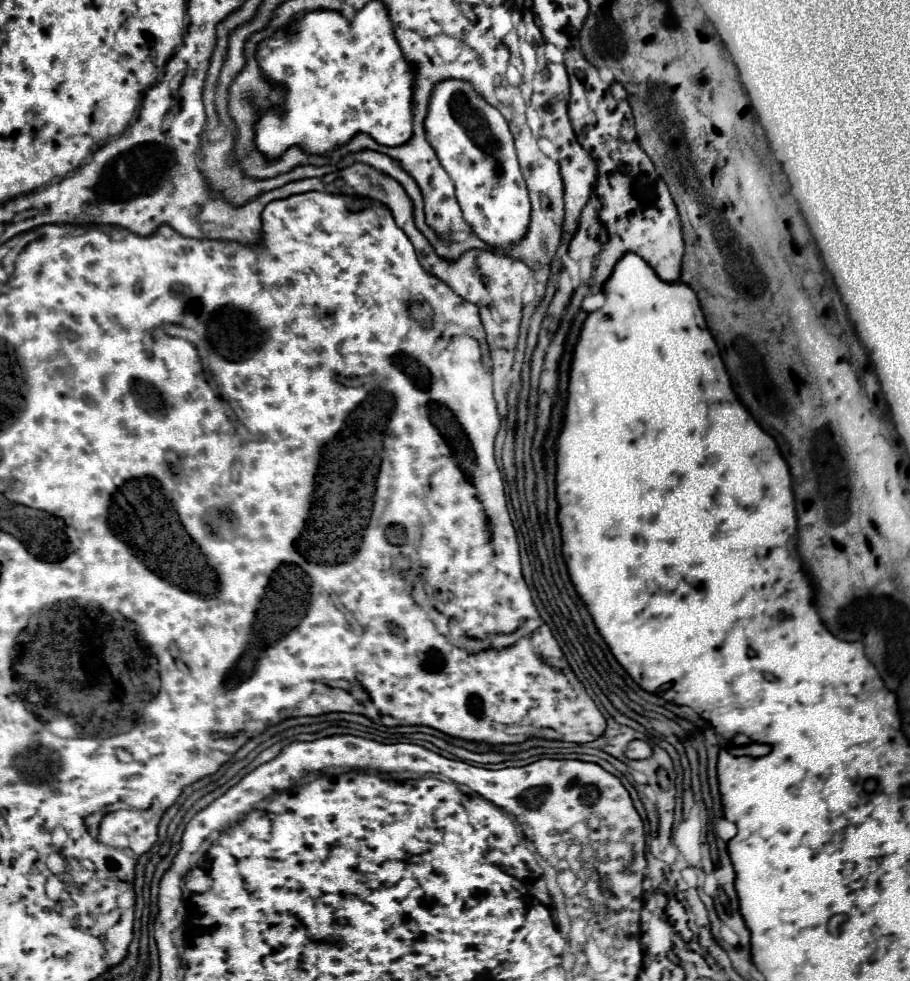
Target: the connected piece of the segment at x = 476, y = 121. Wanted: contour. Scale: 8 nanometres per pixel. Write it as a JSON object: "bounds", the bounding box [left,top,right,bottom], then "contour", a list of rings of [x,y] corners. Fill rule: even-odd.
{"bounds":[424,79,530,247],"contour":[[[444,79],[432,89],[424,129],[428,143],[456,183],[456,199],[472,231],[482,241],[490,241],[492,247],[520,241],[530,221],[530,199],[518,167],[512,133],[500,111],[488,105],[472,89],[472,83]]]}

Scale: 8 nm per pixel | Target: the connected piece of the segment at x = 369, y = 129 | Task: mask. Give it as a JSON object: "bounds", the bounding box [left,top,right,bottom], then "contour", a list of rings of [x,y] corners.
{"bounds":[256,1,412,159],"contour":[[[380,1],[364,5],[354,19],[344,19],[336,11],[306,13],[290,31],[280,31],[262,41],[258,61],[266,79],[286,85],[284,107],[262,115],[256,125],[256,147],[270,159],[280,157],[290,145],[300,145],[308,153],[328,155],[338,143],[346,143],[358,131],[372,135],[382,145],[402,145],[412,137],[412,71],[402,57],[388,11]]]}

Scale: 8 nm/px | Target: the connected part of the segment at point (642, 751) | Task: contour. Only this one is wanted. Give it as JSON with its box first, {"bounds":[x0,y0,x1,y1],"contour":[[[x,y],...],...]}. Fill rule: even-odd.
{"bounds":[626,741,652,759],"contour":[[[632,741],[626,749],[628,759],[648,759],[652,755],[652,749],[646,741]]]}

